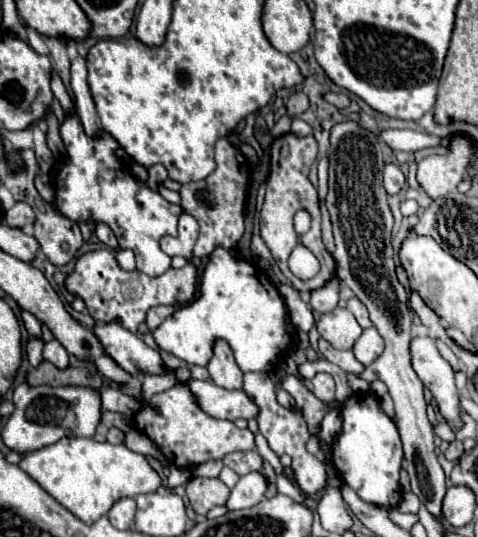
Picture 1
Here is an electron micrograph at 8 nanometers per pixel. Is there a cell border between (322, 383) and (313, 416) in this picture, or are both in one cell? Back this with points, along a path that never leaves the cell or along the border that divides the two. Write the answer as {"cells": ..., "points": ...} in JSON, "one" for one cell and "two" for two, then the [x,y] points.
{"cells":"two","points":[[309,383],[312,391],[315,393],[315,396],[317,396],[319,400],[322,400],[323,402],[325,402],[325,404],[328,405]]}

